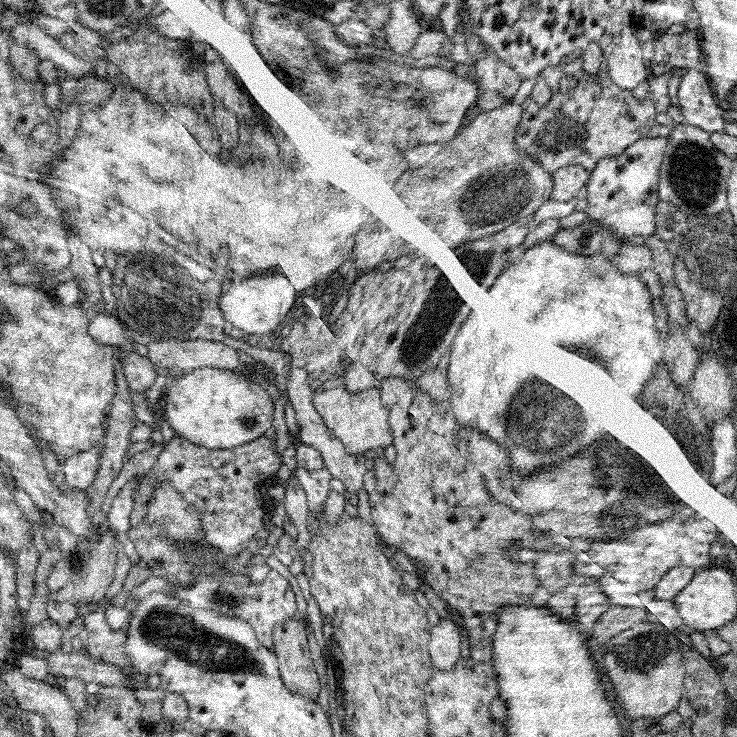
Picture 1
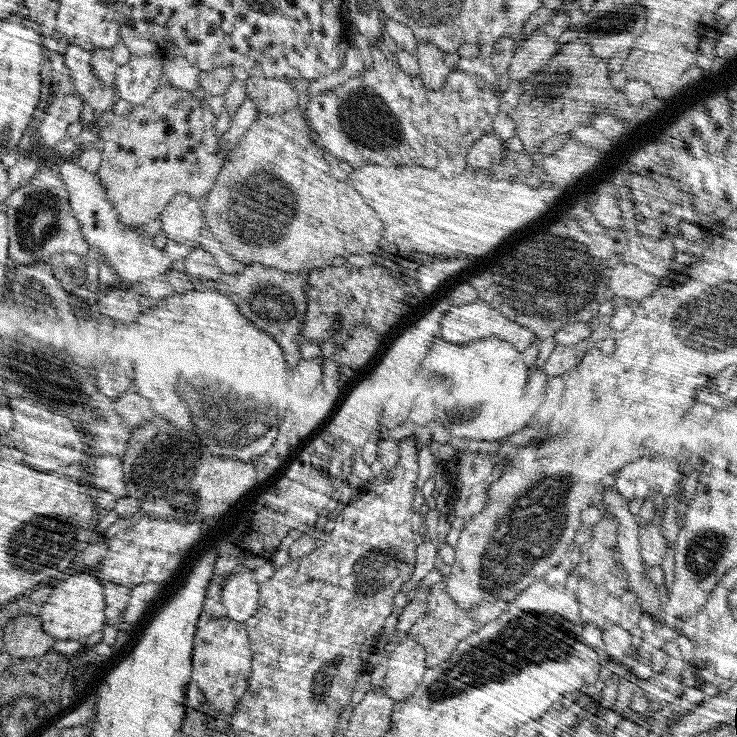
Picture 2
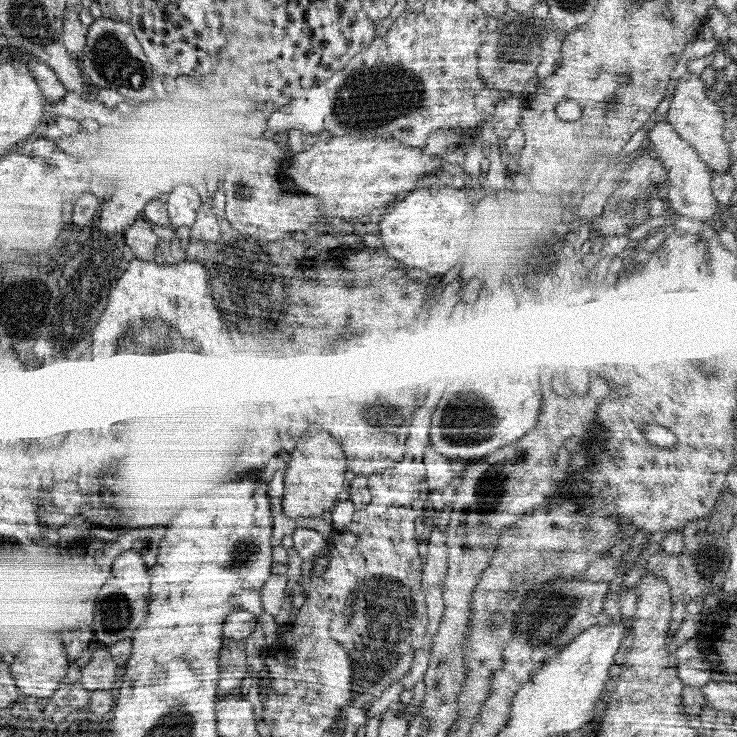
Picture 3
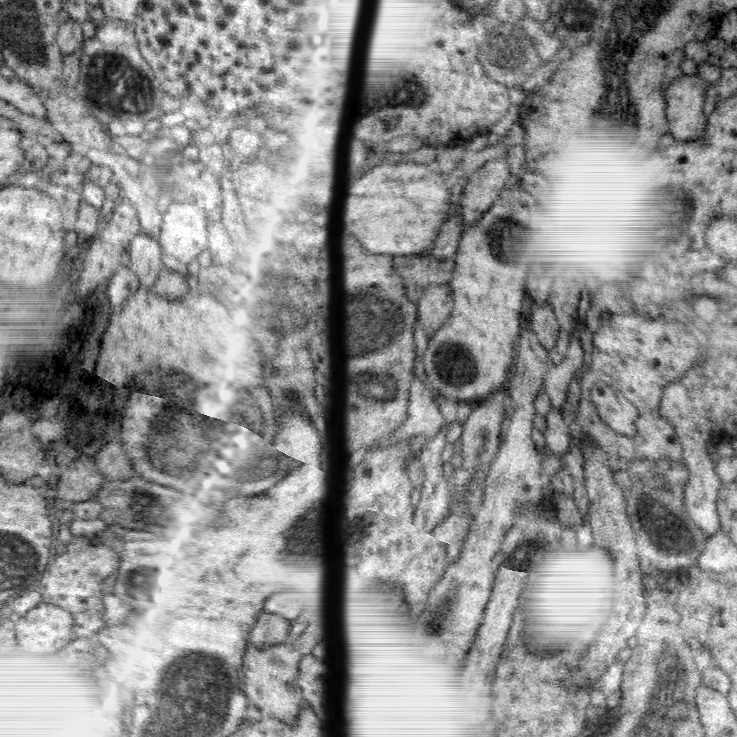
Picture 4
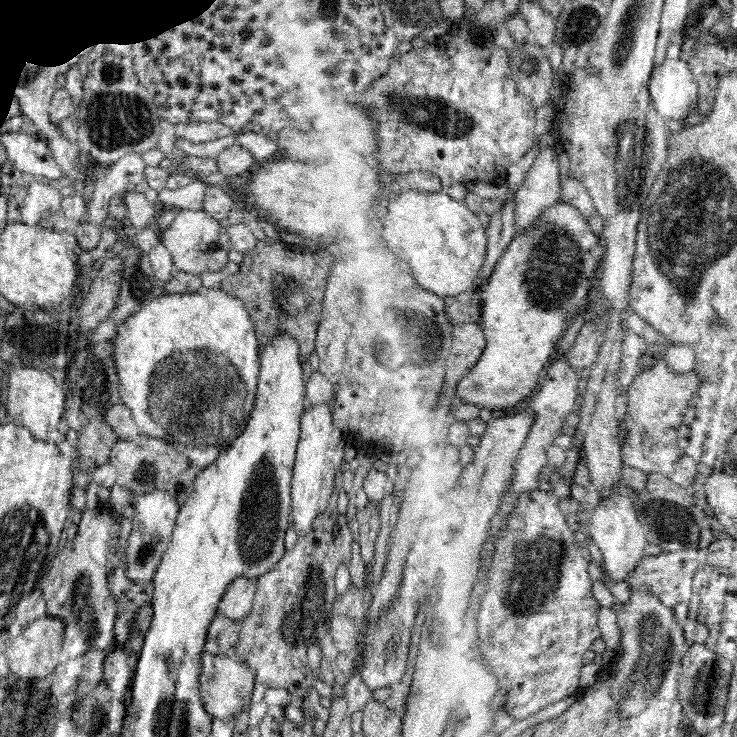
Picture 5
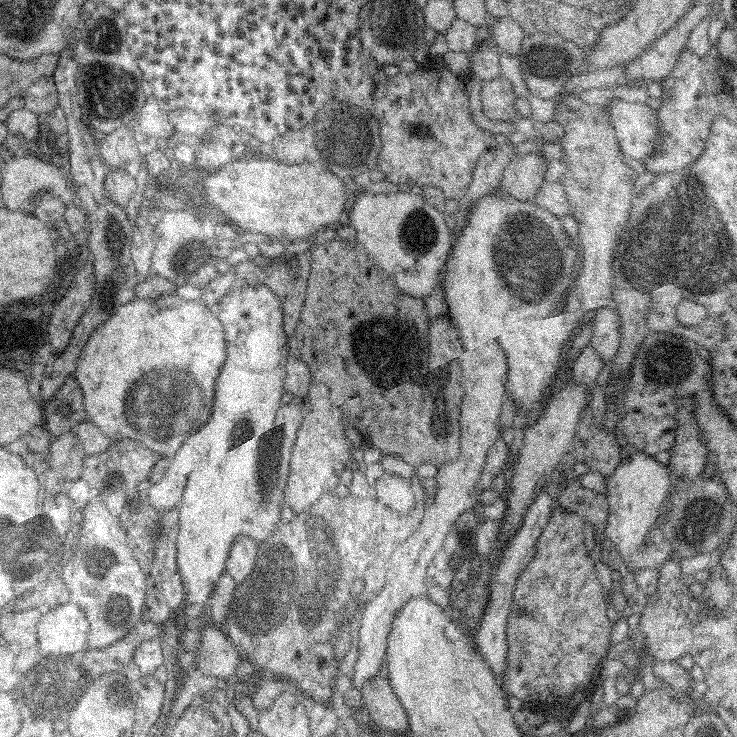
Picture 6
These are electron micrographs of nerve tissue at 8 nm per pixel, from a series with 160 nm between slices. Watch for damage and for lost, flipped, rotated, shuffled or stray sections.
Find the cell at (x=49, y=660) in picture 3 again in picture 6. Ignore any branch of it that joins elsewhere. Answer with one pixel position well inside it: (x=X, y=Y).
(x=63, y=632)

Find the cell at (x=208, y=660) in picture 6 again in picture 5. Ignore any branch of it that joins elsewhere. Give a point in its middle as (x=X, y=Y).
(x=228, y=686)

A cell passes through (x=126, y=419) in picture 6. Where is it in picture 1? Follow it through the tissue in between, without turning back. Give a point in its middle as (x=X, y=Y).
(x=561, y=330)

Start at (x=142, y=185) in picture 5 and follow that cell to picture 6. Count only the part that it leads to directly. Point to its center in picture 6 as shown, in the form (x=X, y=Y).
(x=120, y=149)

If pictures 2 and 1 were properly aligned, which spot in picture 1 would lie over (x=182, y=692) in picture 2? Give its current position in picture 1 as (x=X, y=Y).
(x=498, y=726)

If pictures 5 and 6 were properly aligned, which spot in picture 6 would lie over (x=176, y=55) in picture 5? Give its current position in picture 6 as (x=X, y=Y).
(x=168, y=35)

